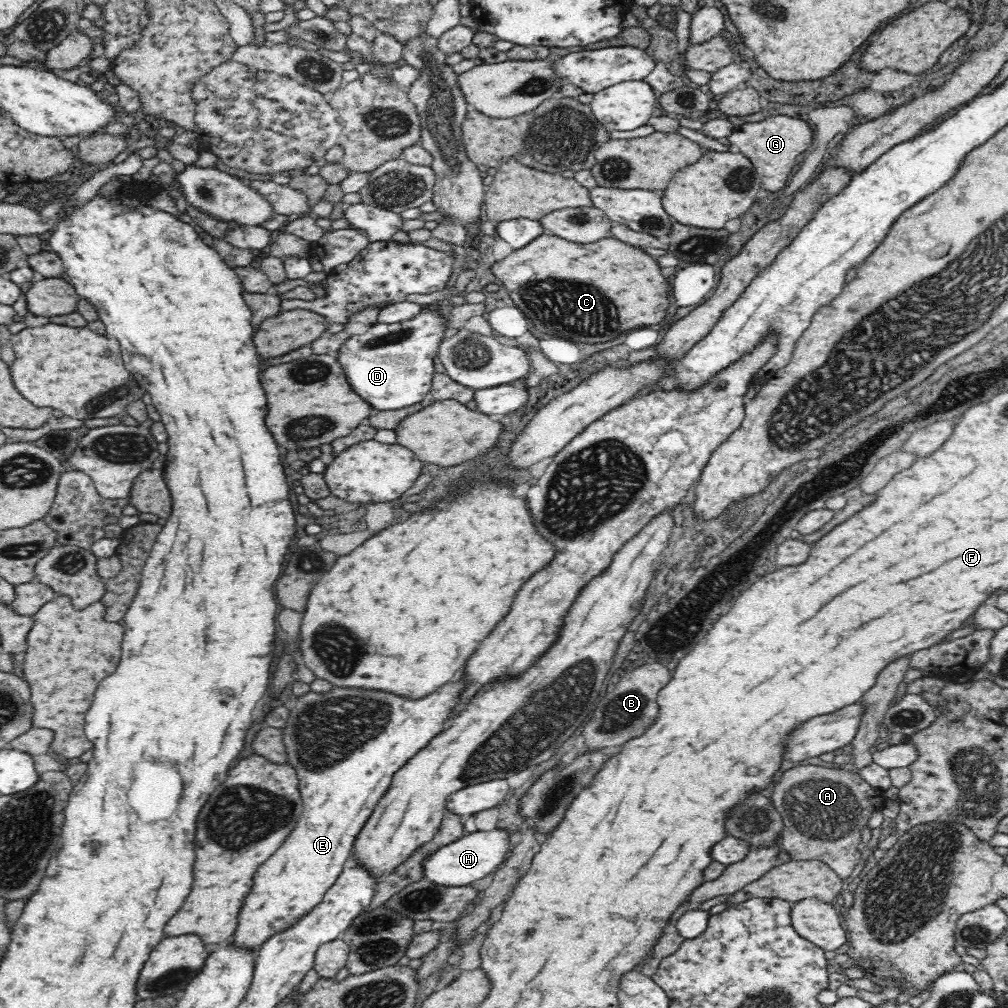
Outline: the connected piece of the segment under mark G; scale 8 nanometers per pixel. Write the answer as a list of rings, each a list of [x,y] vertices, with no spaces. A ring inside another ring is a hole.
[[[787,115],[766,117],[758,122],[746,122],[732,131],[728,140],[737,153],[742,154],[754,164],[755,172],[761,178],[761,188],[767,192],[782,191],[794,166],[806,156],[813,140],[813,127],[801,119]]]

